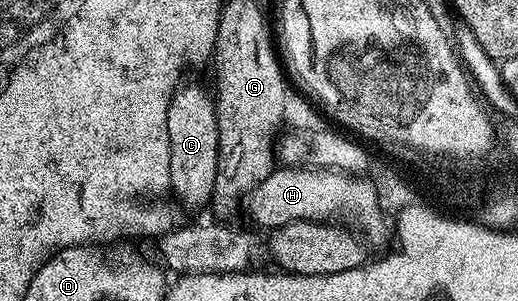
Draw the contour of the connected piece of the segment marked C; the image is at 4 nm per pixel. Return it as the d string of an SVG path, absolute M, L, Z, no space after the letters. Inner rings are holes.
M199 84L176 88L171 96L167 125L169 126L170 191L176 192L191 208L203 208L212 203L217 182L219 161L219 131L215 97Z

